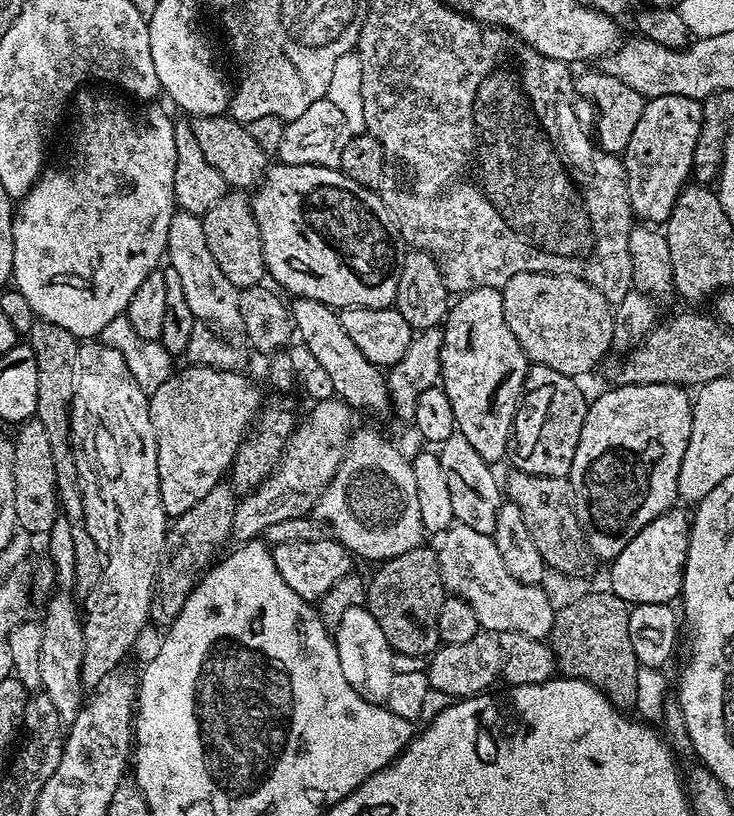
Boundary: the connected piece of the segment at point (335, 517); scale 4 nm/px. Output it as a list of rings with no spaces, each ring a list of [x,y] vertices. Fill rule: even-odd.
[[[364,428],[351,433],[344,457],[334,474],[334,478],[324,488],[315,509],[328,523],[331,535],[343,548],[347,548],[353,557],[383,562],[406,550],[414,550],[425,543],[426,531],[418,508],[418,495],[414,482],[414,472],[409,457],[404,457],[388,440],[383,440],[376,432]]]

